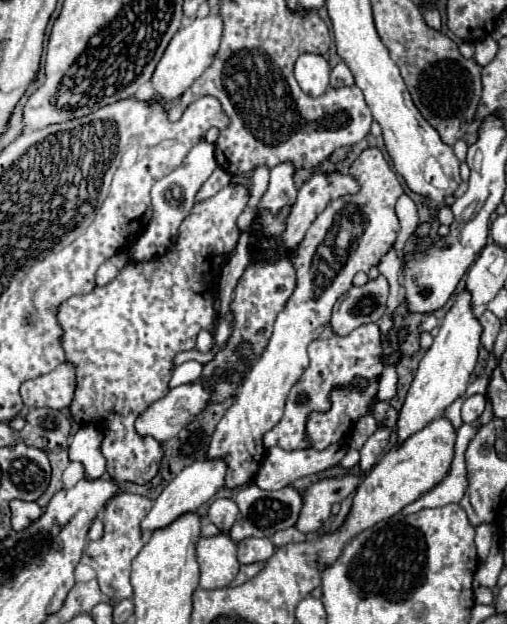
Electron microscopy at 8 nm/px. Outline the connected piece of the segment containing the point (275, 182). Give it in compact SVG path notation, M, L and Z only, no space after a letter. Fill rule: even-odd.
M282 162L282 164L278 164L278 166L272 168L272 172L270 172L270 184L268 184L268 190L262 196L258 212L262 208L270 208L270 212L278 212L278 208L284 208L286 204L294 204L296 194L298 194L296 184L294 184L294 172L296 172L296 168L294 168L292 162Z

